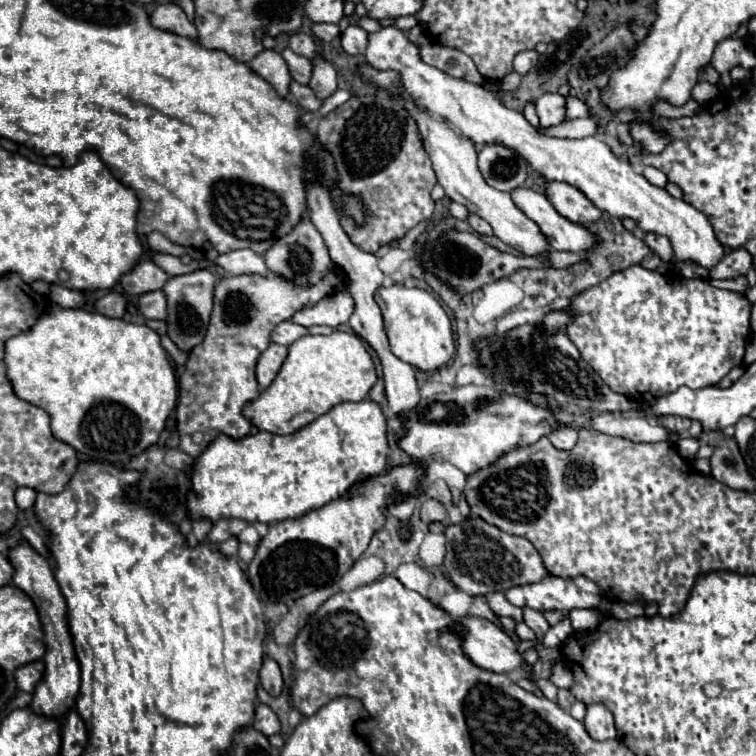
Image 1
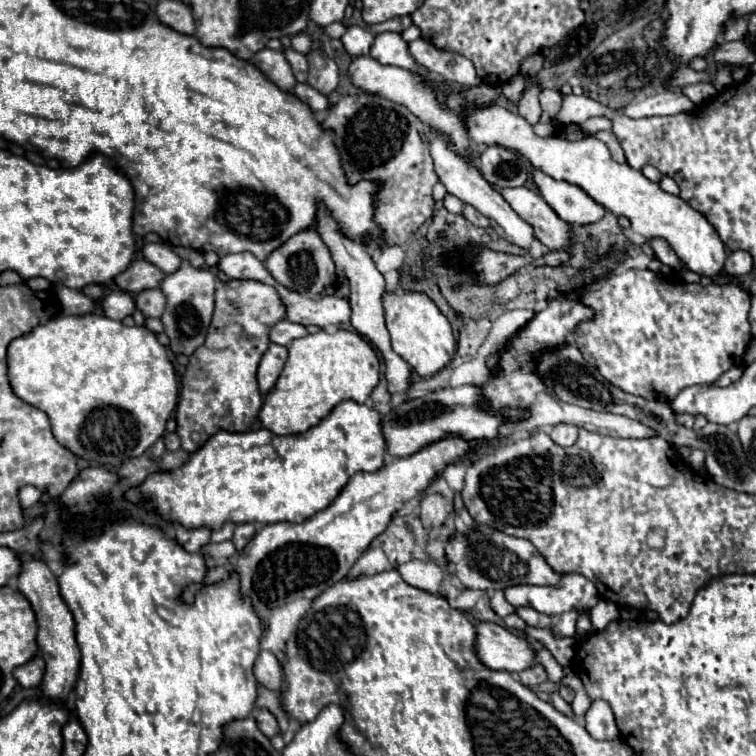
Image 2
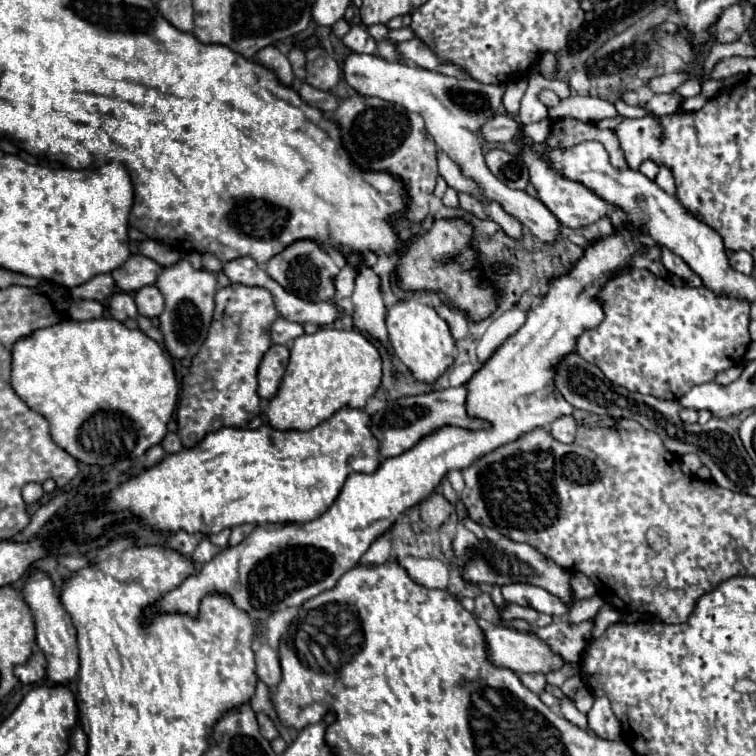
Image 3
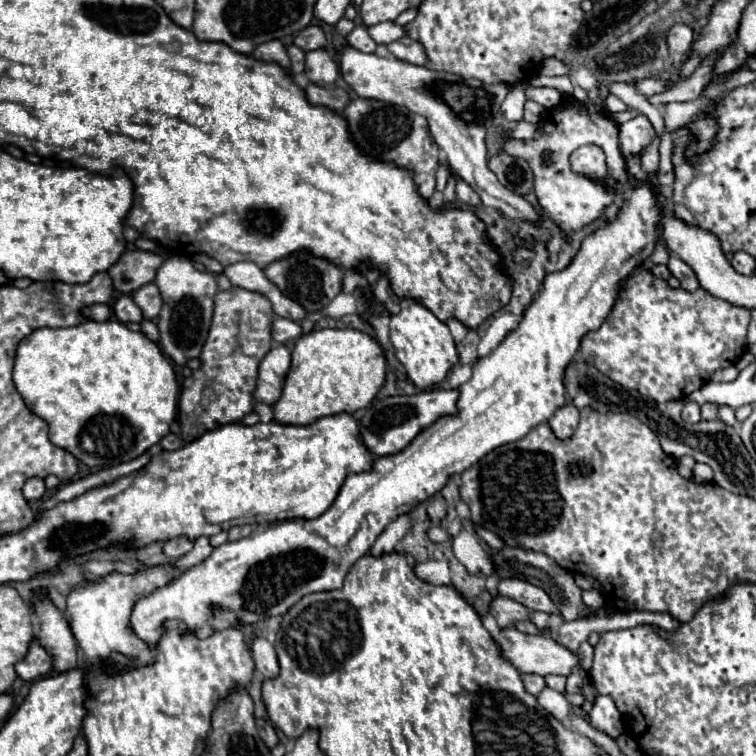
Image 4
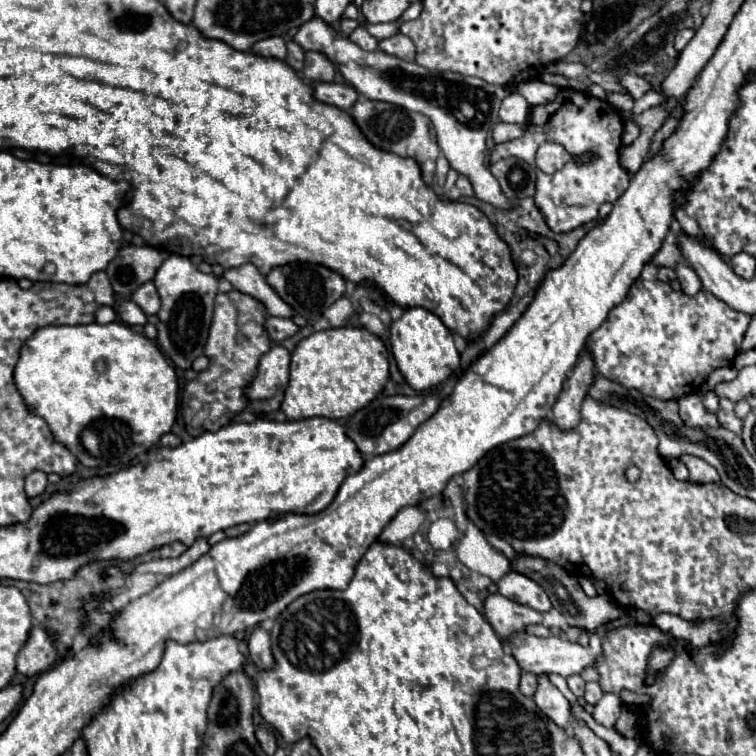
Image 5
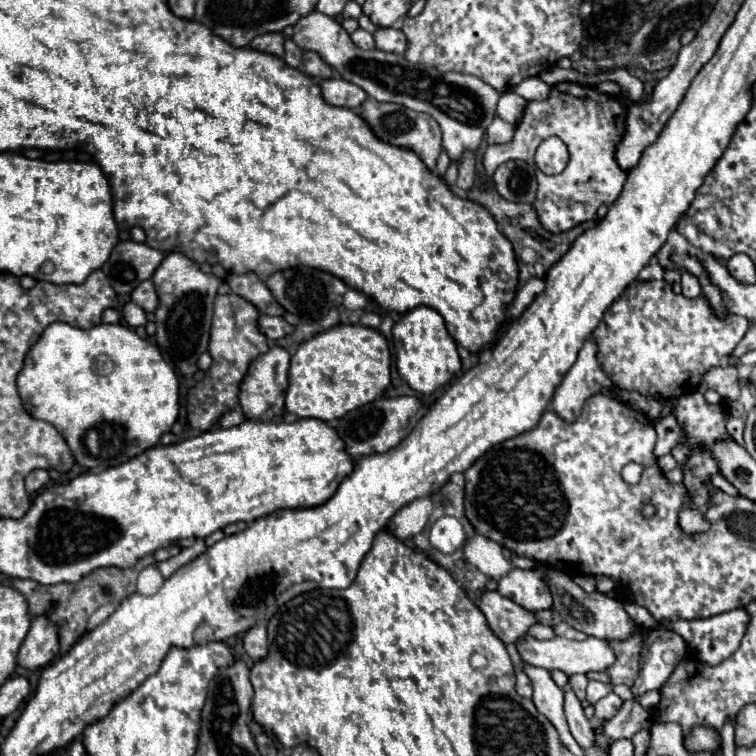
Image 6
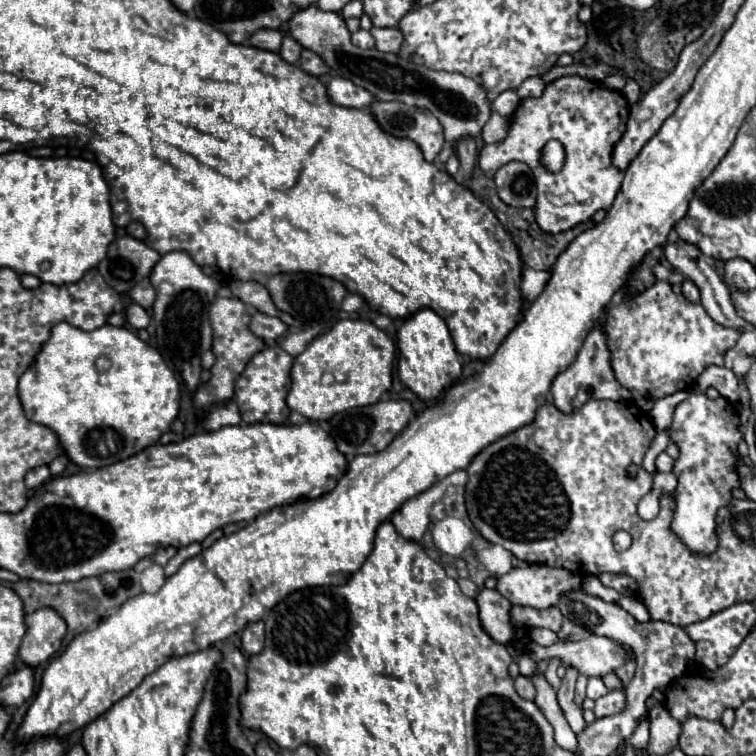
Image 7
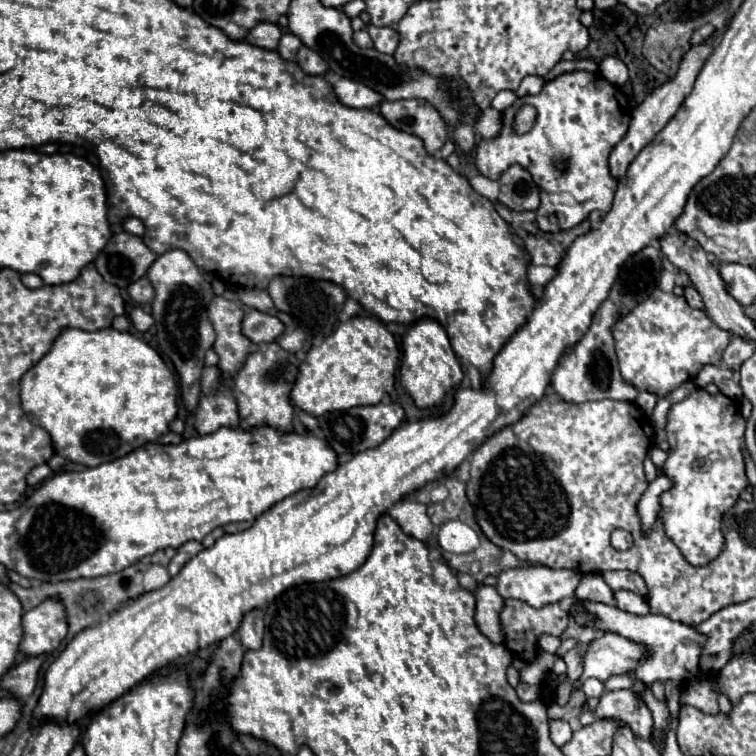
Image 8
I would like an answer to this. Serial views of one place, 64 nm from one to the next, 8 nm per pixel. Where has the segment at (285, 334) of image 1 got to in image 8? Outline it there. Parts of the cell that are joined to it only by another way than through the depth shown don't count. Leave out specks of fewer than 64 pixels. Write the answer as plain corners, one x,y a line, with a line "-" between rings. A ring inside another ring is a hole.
252,310
244,316
242,332
254,344
266,344
266,342
274,342
284,332
284,324
276,316

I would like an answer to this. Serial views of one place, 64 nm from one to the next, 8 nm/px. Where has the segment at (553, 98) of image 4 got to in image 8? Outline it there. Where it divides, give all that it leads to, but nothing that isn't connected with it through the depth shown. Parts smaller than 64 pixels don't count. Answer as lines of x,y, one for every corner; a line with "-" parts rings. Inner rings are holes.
526,76
518,88
518,96
526,96
526,94
538,94
544,86
544,80
540,76

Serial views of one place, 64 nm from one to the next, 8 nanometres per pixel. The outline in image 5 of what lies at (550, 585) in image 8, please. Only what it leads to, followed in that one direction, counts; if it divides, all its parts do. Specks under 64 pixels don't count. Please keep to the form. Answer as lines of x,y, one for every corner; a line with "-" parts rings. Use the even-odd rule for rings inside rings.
510,572
502,578
502,596
510,598
514,602
520,602
524,606
530,606
538,612
550,610
546,592
536,582
532,582
530,578
526,578
522,574
516,574
516,572

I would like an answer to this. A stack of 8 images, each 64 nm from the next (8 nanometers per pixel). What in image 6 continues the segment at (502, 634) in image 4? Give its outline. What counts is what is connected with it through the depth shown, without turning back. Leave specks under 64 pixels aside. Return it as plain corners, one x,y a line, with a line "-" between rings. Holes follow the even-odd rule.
524,634
522,638
518,638
516,648
524,664
532,664
544,670
562,670
566,676
586,674
590,670
604,672
614,662
614,652
610,650
608,642
594,636
588,636
584,642
576,642
576,640
566,640
560,636
554,636
552,640
536,640
530,634

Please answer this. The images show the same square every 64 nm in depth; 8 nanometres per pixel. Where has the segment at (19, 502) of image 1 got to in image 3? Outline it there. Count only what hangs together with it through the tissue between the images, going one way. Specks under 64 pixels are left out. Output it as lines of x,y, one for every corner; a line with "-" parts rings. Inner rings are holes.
26,484
24,488
22,488
22,498
24,498
24,502
26,504
32,504
32,502
38,502
40,498
42,498
42,486
40,484

